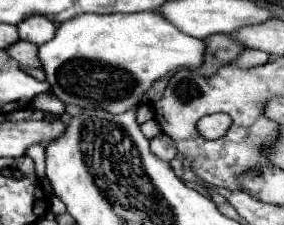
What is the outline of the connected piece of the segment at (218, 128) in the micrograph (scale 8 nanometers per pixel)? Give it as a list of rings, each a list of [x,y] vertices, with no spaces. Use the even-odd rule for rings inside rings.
[[[205,115],[203,119],[199,119],[197,129],[205,139],[217,139],[223,137],[227,133],[227,129],[231,127],[231,117],[229,115]]]

